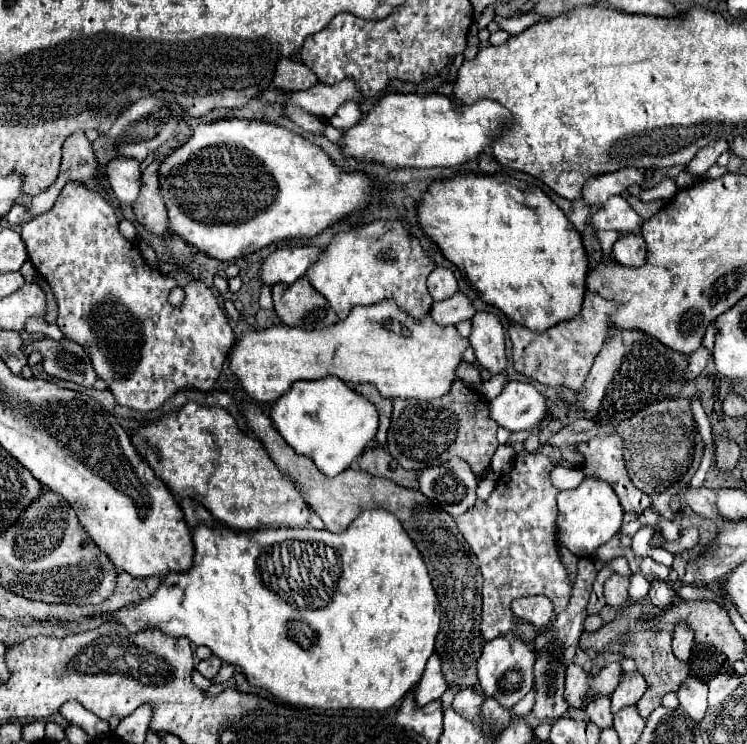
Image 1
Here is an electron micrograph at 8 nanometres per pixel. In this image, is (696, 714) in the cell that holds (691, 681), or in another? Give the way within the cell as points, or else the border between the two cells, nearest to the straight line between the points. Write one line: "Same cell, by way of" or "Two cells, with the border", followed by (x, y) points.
Same cell, by way of (697, 698)

